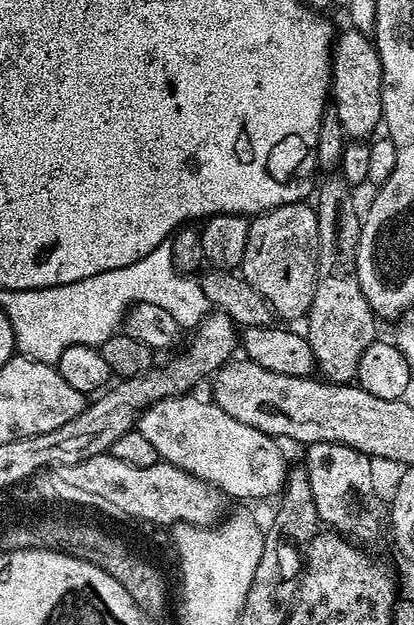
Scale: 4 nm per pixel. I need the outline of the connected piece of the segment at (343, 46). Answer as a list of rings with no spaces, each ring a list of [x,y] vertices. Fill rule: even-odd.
[[[349,27],[342,37],[340,34],[336,38],[331,51],[331,101],[349,139],[372,138],[382,124],[381,60],[374,38],[366,33],[360,28]]]

